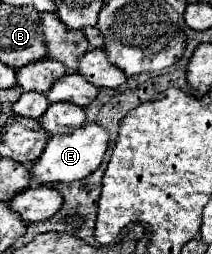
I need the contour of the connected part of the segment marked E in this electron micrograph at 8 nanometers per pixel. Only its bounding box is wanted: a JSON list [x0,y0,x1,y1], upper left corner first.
[30,123,108,187]

